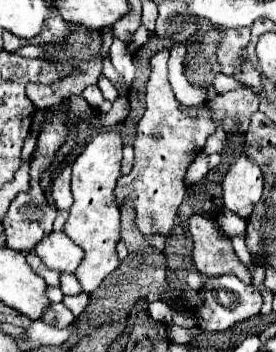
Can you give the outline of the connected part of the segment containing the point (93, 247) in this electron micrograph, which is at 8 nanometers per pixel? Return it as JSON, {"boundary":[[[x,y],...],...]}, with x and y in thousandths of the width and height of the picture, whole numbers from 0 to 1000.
{"boundary":[[[424,372],[351,378],[293,429],[279,457],[264,463],[257,491],[257,543],[264,543],[264,588],[250,594],[250,616],[236,628],[236,662],[257,685],[272,685],[301,707],[301,741],[286,747],[272,787],[286,793],[301,827],[344,827],[373,793],[431,759],[431,736],[417,719],[417,696],[431,690],[431,588],[417,582],[417,520],[431,509],[431,463],[438,463],[446,401]]]}

